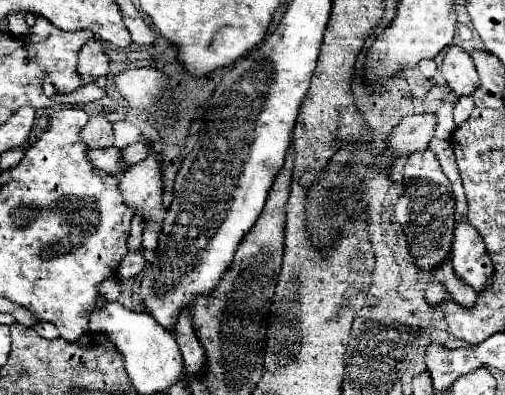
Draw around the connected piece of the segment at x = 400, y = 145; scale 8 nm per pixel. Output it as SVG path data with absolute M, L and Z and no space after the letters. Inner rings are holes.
M418 114L418 116L402 118L392 128L386 140L386 150L374 156L374 164L370 166L378 172L384 172L402 156L424 152L428 148L430 138L434 136L434 124L436 124L434 114Z

